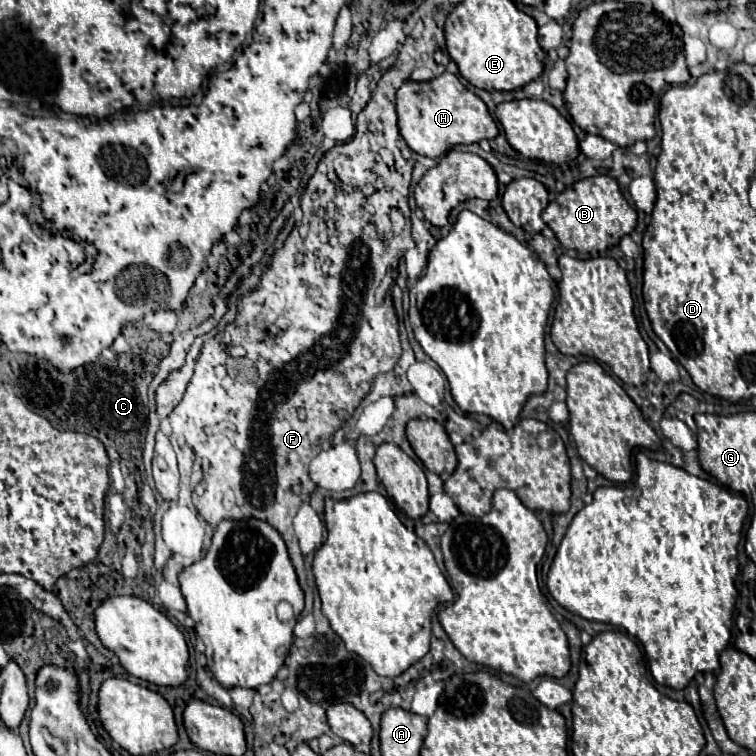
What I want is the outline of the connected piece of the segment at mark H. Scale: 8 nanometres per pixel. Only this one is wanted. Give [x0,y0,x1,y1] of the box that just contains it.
[396,72,498,158]

